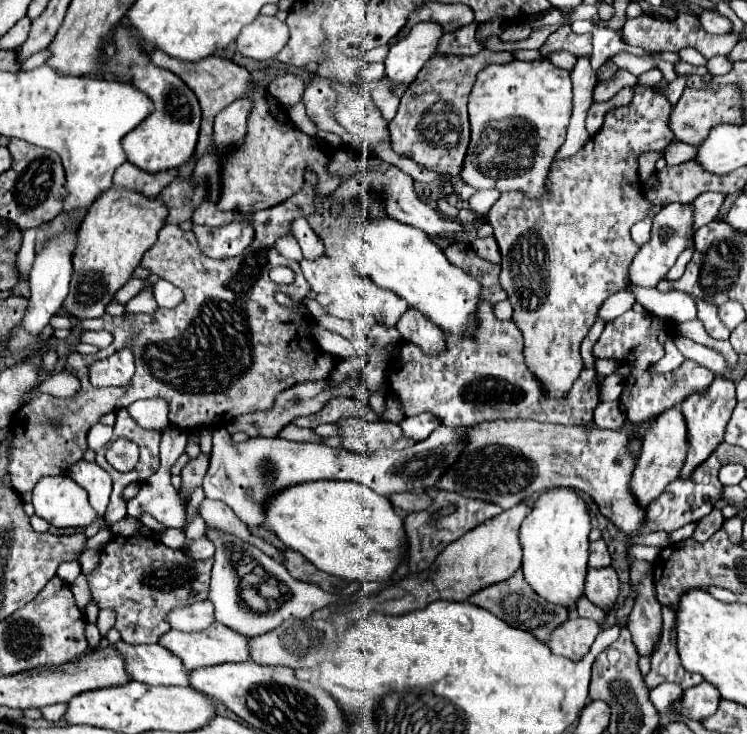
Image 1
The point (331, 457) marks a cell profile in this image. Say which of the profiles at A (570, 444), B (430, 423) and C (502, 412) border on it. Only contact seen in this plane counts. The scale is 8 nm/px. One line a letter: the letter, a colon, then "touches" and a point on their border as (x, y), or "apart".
A: touches (455, 461)
B: touches (428, 436)
C: touches (452, 426)

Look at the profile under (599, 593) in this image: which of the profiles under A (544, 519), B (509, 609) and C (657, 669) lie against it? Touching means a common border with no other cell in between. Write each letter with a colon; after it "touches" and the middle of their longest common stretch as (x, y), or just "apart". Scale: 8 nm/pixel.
A: touches (584, 580)
B: apart
C: apart

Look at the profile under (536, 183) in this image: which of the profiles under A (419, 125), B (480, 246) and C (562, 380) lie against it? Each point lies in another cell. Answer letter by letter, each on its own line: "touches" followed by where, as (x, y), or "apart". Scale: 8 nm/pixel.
A: touches (467, 109)
B: apart
C: touches (530, 198)

